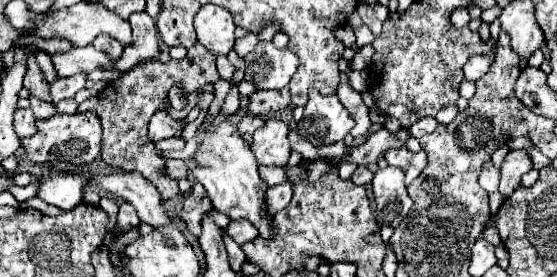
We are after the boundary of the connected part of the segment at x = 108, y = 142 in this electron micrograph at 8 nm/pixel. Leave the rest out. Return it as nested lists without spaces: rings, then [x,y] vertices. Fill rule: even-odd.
[[[195,44],[193,48],[189,48],[189,52],[183,60],[173,60],[167,64],[153,62],[153,64],[143,64],[143,66],[133,68],[133,72],[127,72],[121,78],[109,82],[97,96],[81,103],[77,111],[83,113],[94,110],[101,118],[103,132],[105,132],[105,144],[101,146],[101,158],[103,158],[103,162],[107,162],[107,166],[119,168],[125,172],[139,172],[143,178],[147,178],[151,184],[157,186],[163,200],[169,200],[179,192],[179,188],[177,188],[177,180],[169,178],[165,172],[167,160],[155,148],[155,142],[149,140],[149,136],[147,136],[149,118],[157,110],[171,108],[167,94],[175,84],[181,84],[183,98],[187,102],[187,96],[191,92],[203,88],[207,84],[215,84],[217,80],[219,80],[219,72],[215,66],[215,56],[211,52],[207,52],[201,44]]]

